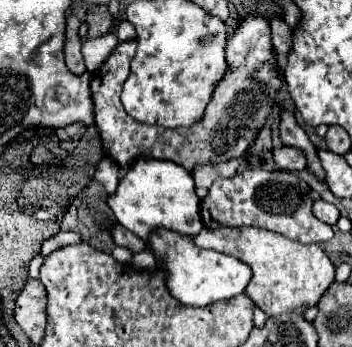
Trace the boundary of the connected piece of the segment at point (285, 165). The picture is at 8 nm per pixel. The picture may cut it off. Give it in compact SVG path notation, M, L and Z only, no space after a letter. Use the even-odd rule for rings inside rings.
M275 148L273 150L273 160L277 164L279 170L287 170L287 172L299 172L307 166L303 152L295 150L295 148Z

